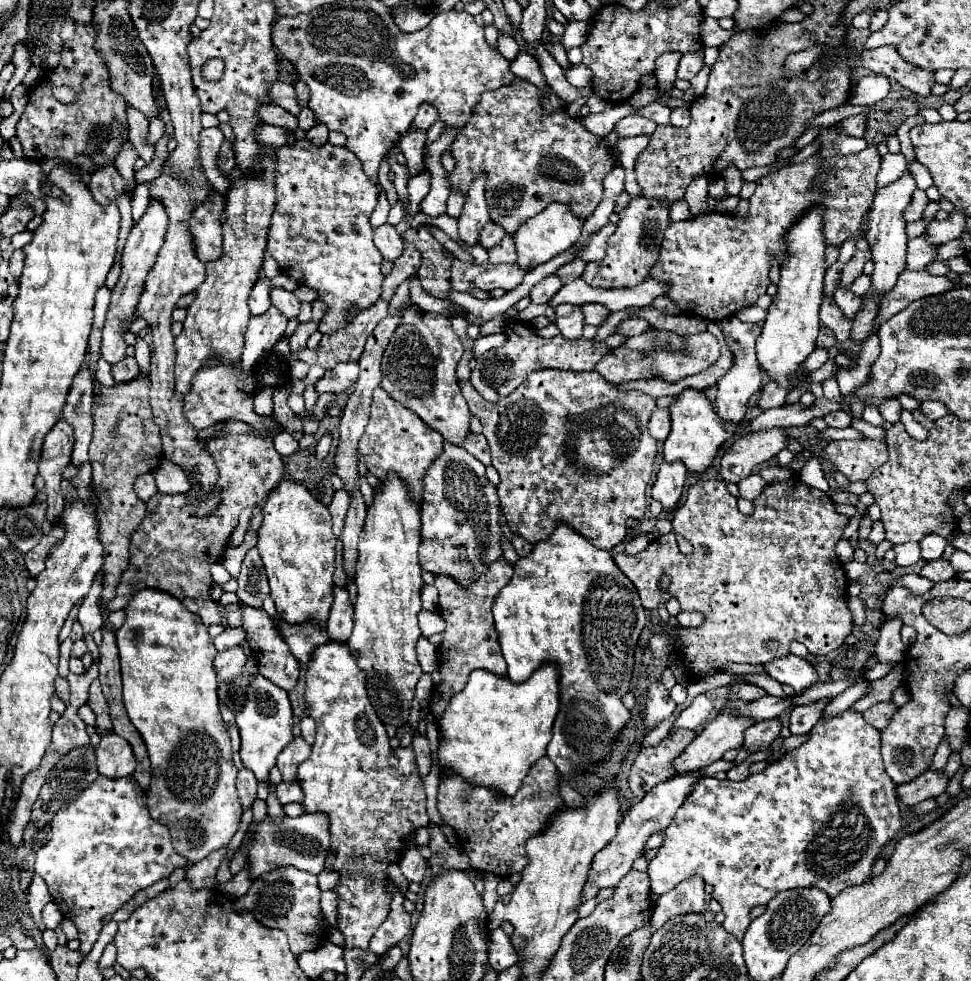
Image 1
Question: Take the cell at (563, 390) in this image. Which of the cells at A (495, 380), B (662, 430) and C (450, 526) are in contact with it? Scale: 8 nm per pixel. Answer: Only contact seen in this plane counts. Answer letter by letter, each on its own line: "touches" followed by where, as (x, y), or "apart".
A: touches (524, 380)
B: touches (647, 427)
C: touches (498, 497)

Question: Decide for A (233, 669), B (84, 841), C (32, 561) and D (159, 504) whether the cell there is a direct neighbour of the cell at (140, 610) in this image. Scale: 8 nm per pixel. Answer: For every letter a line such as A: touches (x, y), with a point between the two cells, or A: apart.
A: touches (214, 668)
B: touches (166, 826)
C: apart
D: touches (178, 600)

